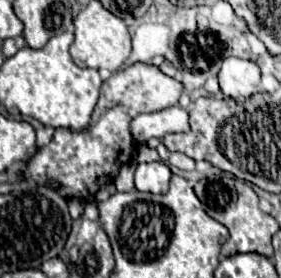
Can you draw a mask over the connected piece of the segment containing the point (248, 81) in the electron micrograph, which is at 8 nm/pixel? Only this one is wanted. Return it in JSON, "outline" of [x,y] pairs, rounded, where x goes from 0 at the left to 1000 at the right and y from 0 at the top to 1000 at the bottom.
{"outline":[[[815,201],[794,216],[794,237],[779,252],[779,309],[786,331],[815,353],[851,345],[893,345],[922,324],[922,245],[893,216],[858,216],[836,201]]]}

